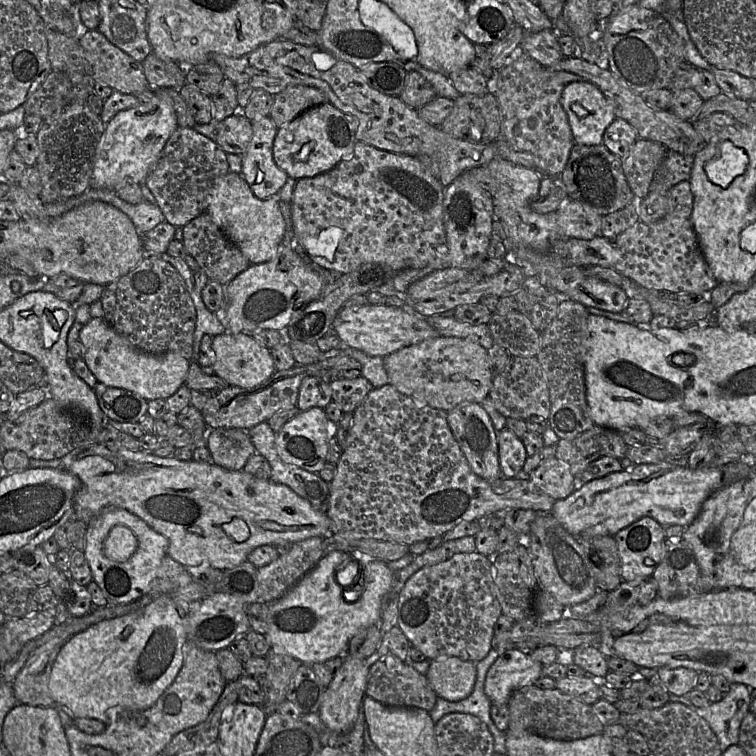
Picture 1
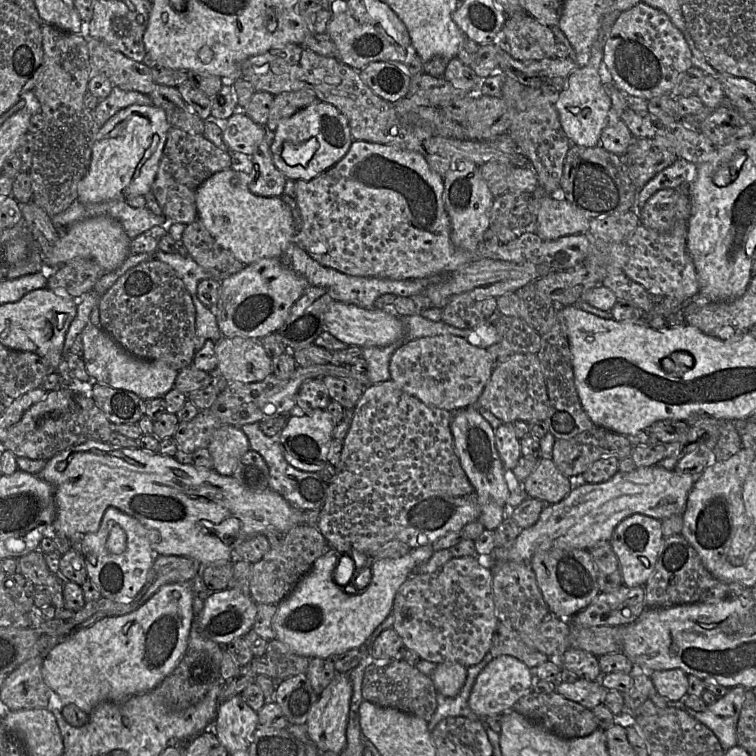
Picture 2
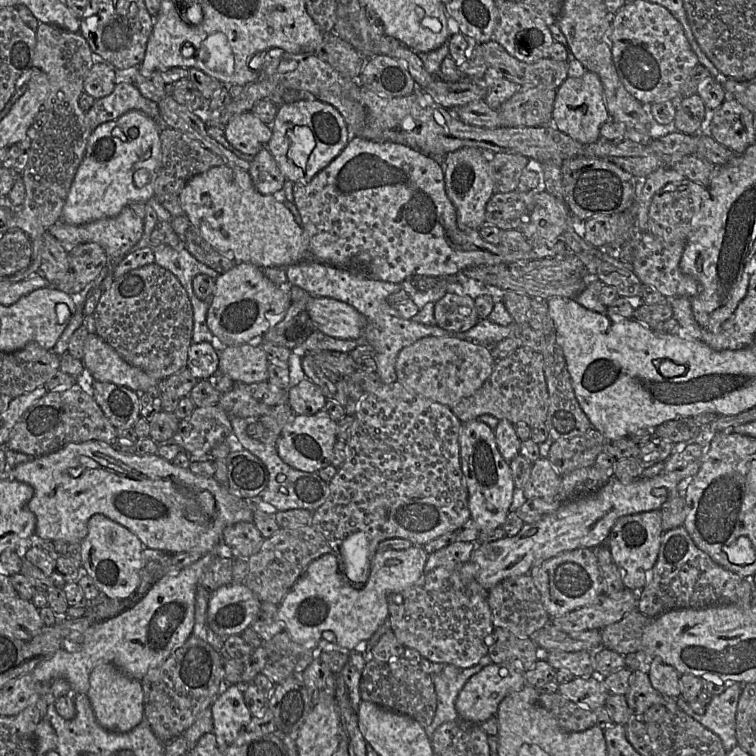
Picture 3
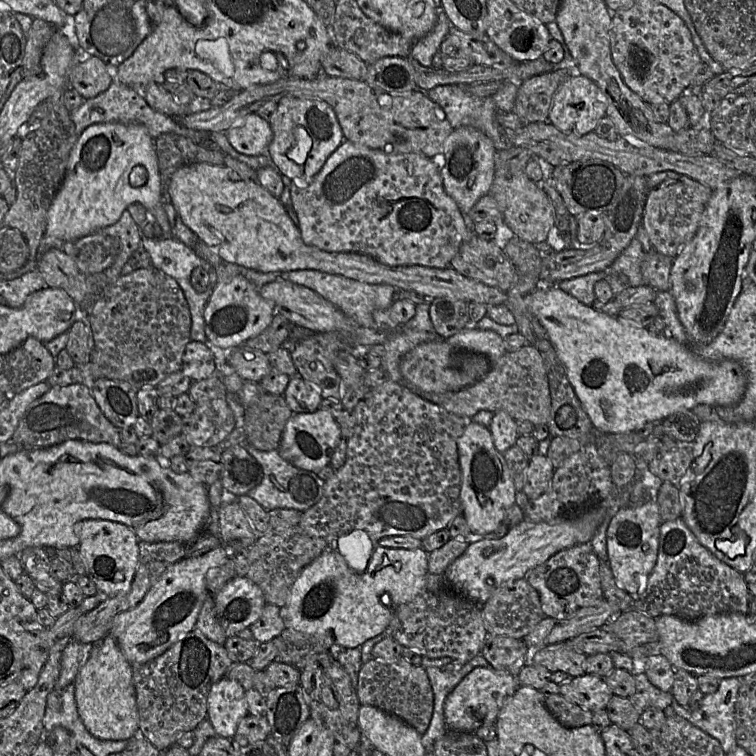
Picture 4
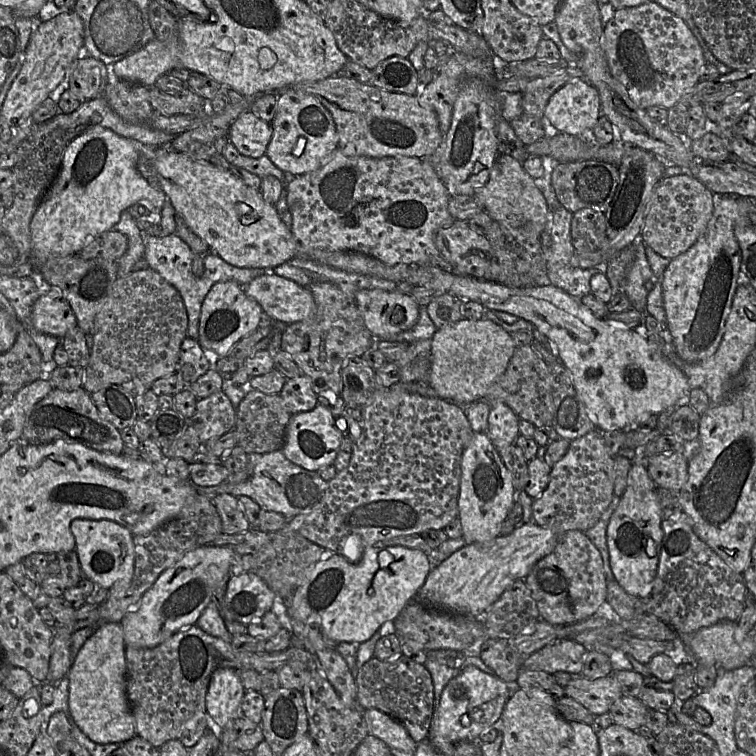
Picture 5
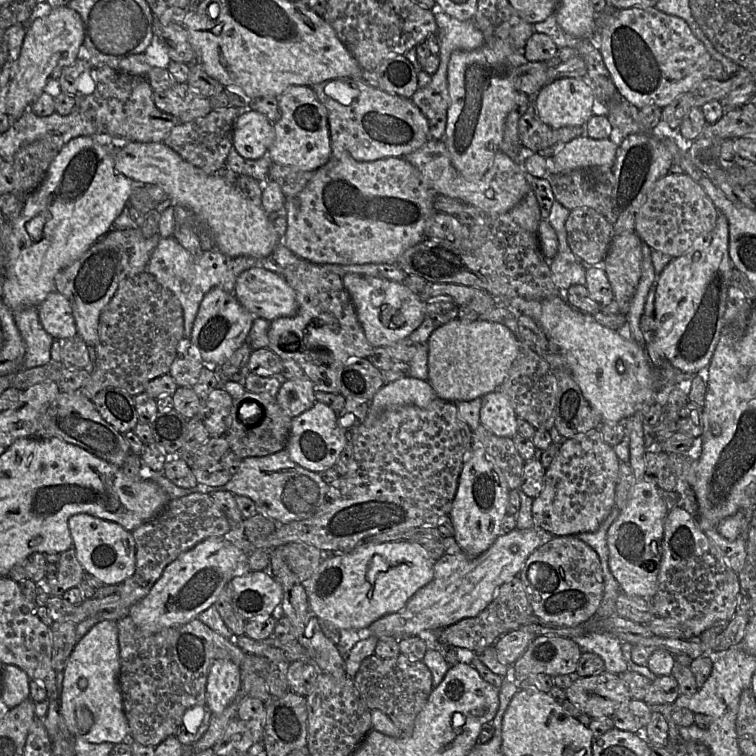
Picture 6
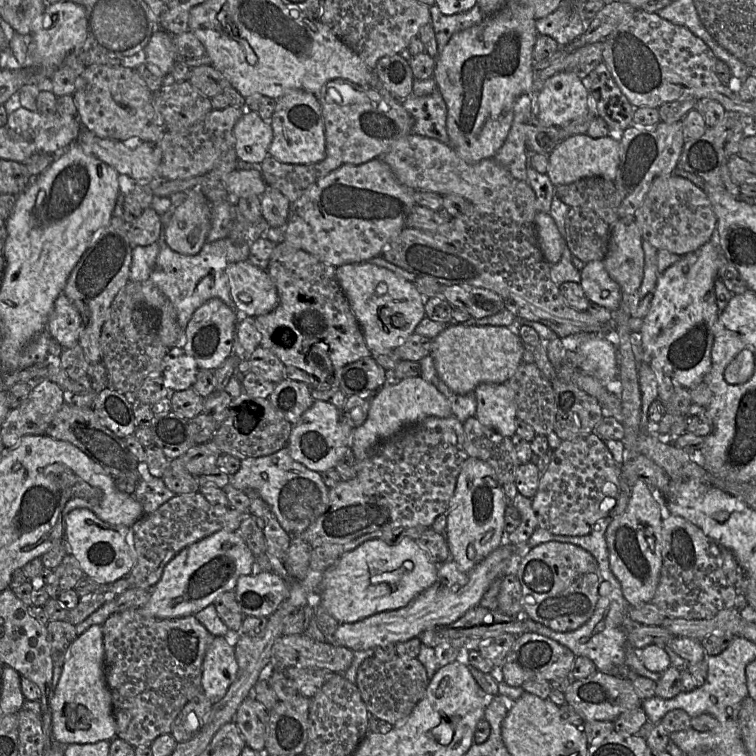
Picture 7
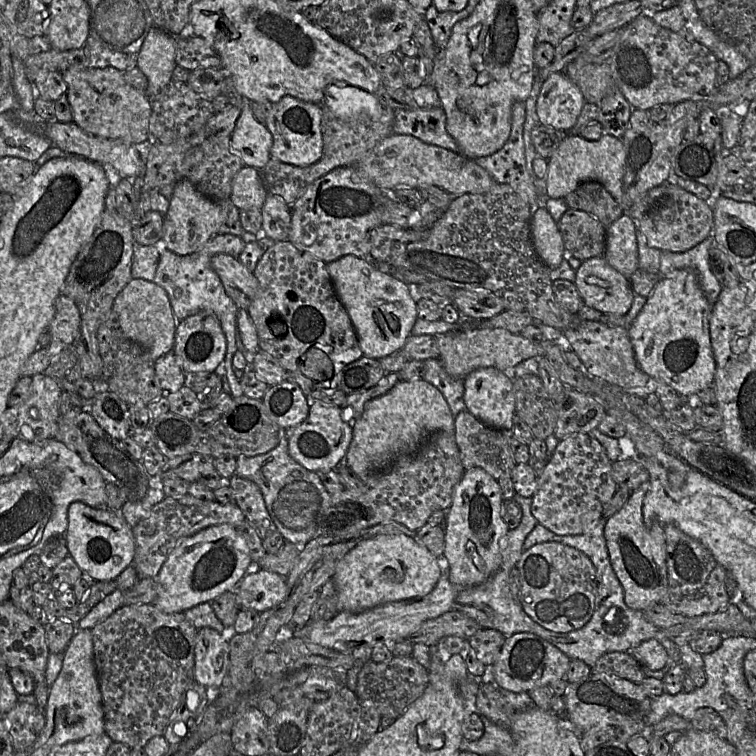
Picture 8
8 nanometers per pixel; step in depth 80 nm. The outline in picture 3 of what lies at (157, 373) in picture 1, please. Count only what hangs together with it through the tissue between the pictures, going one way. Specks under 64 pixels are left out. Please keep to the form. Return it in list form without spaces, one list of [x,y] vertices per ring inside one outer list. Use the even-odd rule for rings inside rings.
[[[96,333],[85,340],[83,363],[96,381],[110,382],[138,393],[156,391],[161,380],[154,379],[142,369],[127,363]]]

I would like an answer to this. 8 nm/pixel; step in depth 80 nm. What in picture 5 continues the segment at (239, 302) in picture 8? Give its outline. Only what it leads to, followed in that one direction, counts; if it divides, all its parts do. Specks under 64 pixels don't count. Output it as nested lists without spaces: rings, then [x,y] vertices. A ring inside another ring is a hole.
[[[263,274],[246,285],[242,285],[248,297],[261,305],[264,312],[273,320],[292,324],[312,318],[316,314],[316,303],[309,288],[277,274]]]

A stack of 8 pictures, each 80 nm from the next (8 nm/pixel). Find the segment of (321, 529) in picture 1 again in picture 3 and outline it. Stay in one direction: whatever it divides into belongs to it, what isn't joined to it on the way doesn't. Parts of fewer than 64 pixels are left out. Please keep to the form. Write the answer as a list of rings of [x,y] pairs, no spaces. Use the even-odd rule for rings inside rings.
[[[102,441],[69,443],[50,454],[33,457],[27,462],[12,467],[10,469],[10,478],[26,483],[33,488],[34,494],[28,502],[28,508],[36,518],[34,534],[43,540],[64,540],[68,543],[81,543],[88,533],[88,520],[95,514],[102,514],[129,529],[139,538],[145,547],[161,550],[170,554],[194,551],[214,553],[218,550],[218,546],[223,541],[223,532],[225,528],[238,522],[253,522],[253,507],[250,501],[232,494],[227,486],[221,485],[215,477],[205,477],[194,474],[190,469],[180,468],[159,455],[125,454]]]

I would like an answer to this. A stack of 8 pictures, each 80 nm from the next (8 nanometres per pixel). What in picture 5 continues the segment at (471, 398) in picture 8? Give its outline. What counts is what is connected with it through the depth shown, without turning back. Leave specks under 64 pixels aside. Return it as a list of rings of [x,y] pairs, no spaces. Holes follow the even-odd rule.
[[[492,401],[486,434],[498,451],[511,444],[519,434],[518,416],[502,401]]]

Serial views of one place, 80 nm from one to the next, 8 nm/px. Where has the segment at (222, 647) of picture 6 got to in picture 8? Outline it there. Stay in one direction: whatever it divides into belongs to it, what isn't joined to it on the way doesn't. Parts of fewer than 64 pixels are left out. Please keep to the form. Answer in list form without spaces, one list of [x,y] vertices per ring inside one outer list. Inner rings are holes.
[[[152,603],[123,605],[91,629],[94,664],[102,695],[105,732],[114,742],[124,743],[131,748],[143,747],[151,738],[164,735],[169,722],[179,706],[183,692],[189,684],[195,681],[194,665],[197,632],[198,629],[185,617],[184,613],[166,613],[156,608]]]

